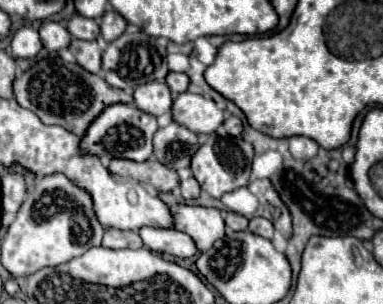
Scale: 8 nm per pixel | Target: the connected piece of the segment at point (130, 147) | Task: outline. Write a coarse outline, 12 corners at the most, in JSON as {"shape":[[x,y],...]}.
{"shape":[[109,105],[79,147],[101,161],[145,161],[157,119]]}

